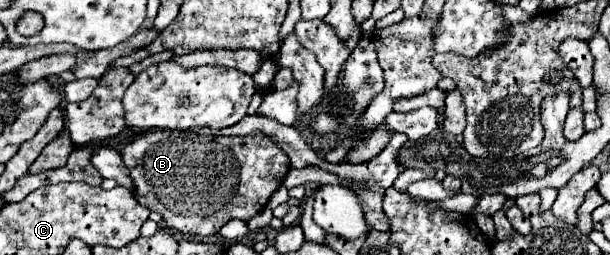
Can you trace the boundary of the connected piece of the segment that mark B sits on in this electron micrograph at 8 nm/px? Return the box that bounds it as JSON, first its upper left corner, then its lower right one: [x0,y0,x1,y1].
[122,130,290,236]

